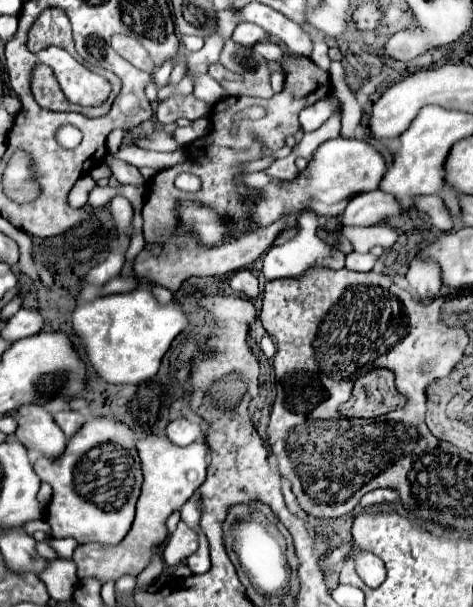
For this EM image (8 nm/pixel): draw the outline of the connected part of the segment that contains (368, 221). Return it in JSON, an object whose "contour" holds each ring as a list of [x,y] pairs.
{"contour":[[[370,191],[354,197],[344,215],[342,215],[342,227],[370,227],[380,223],[384,217],[400,215],[402,209],[398,201],[382,191]]]}

